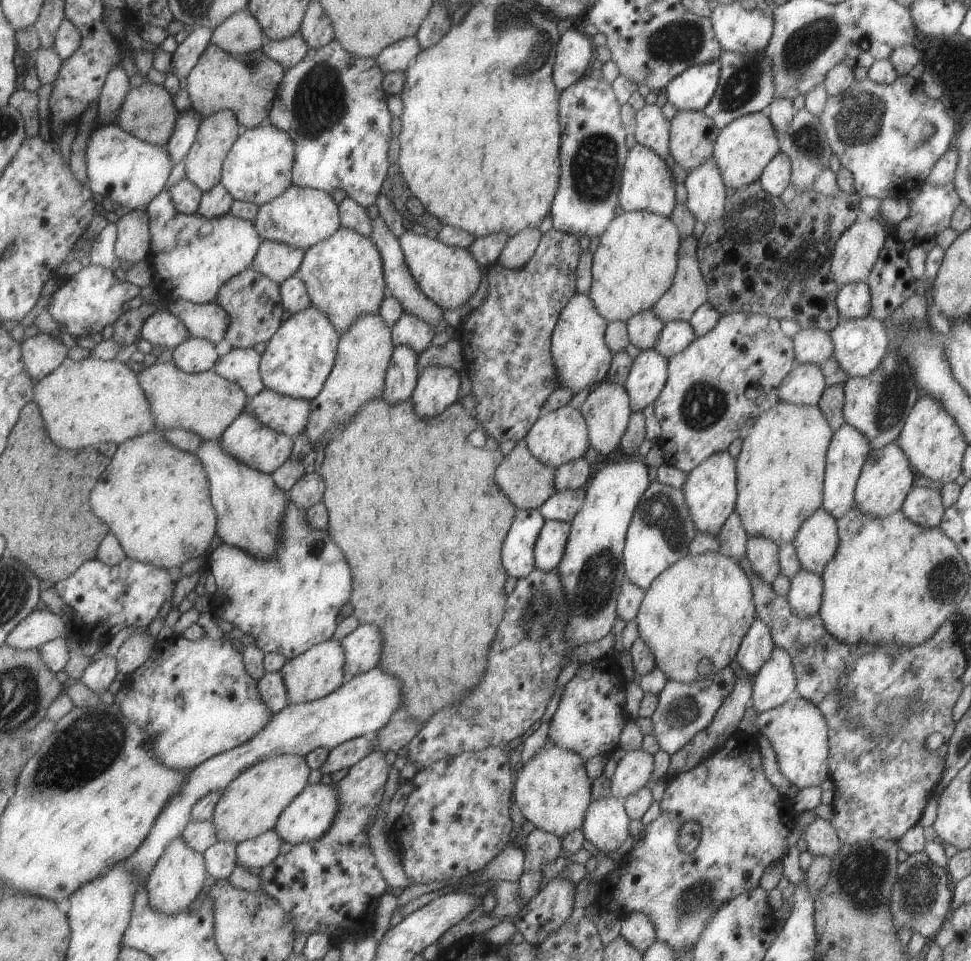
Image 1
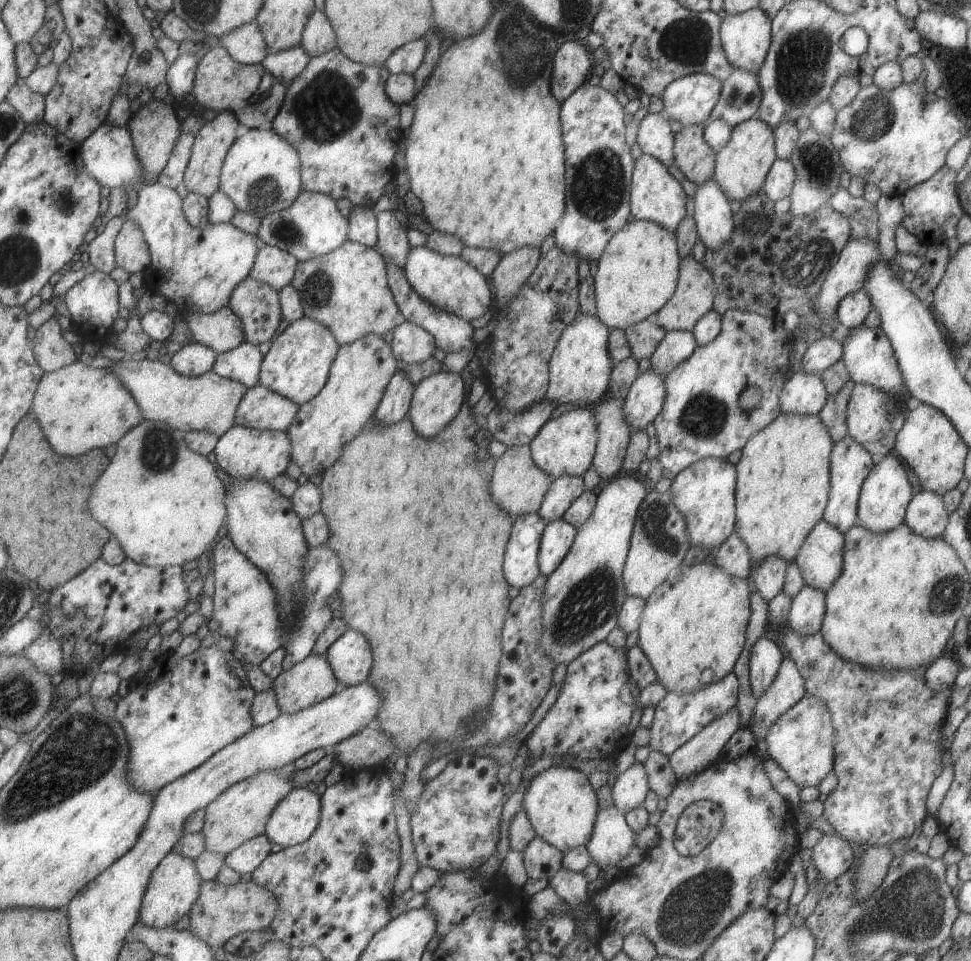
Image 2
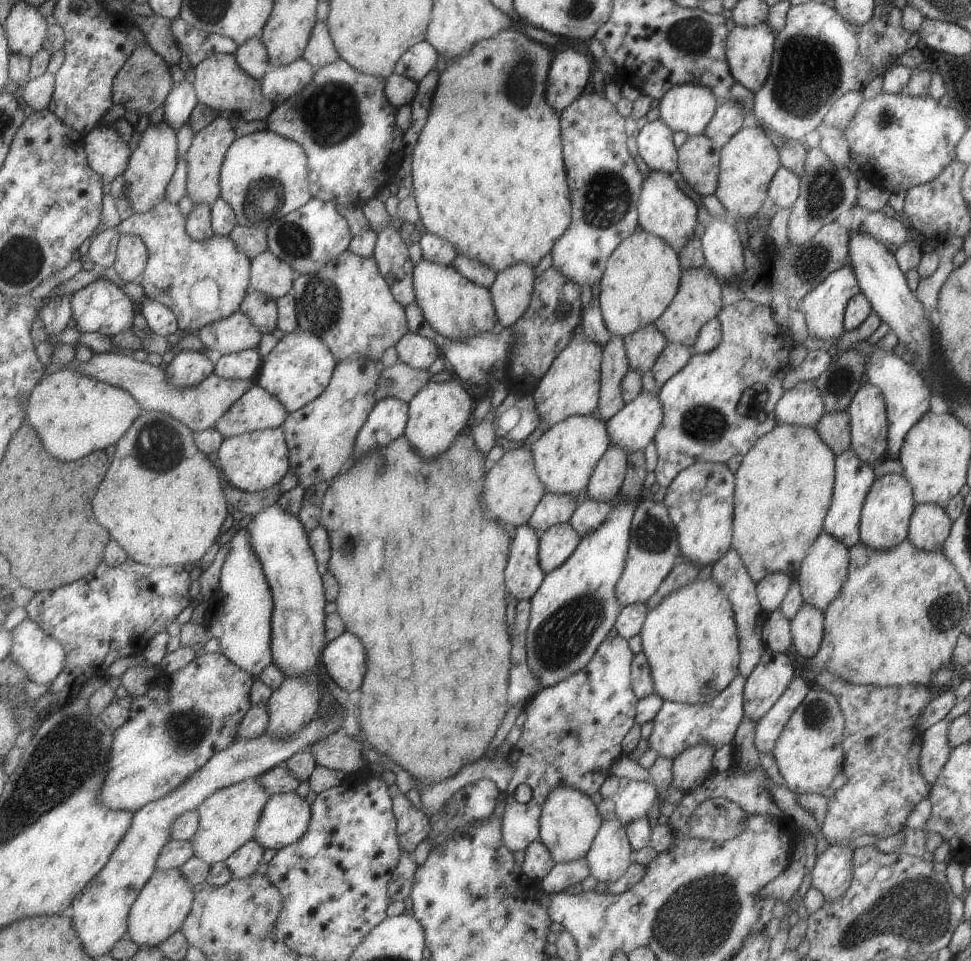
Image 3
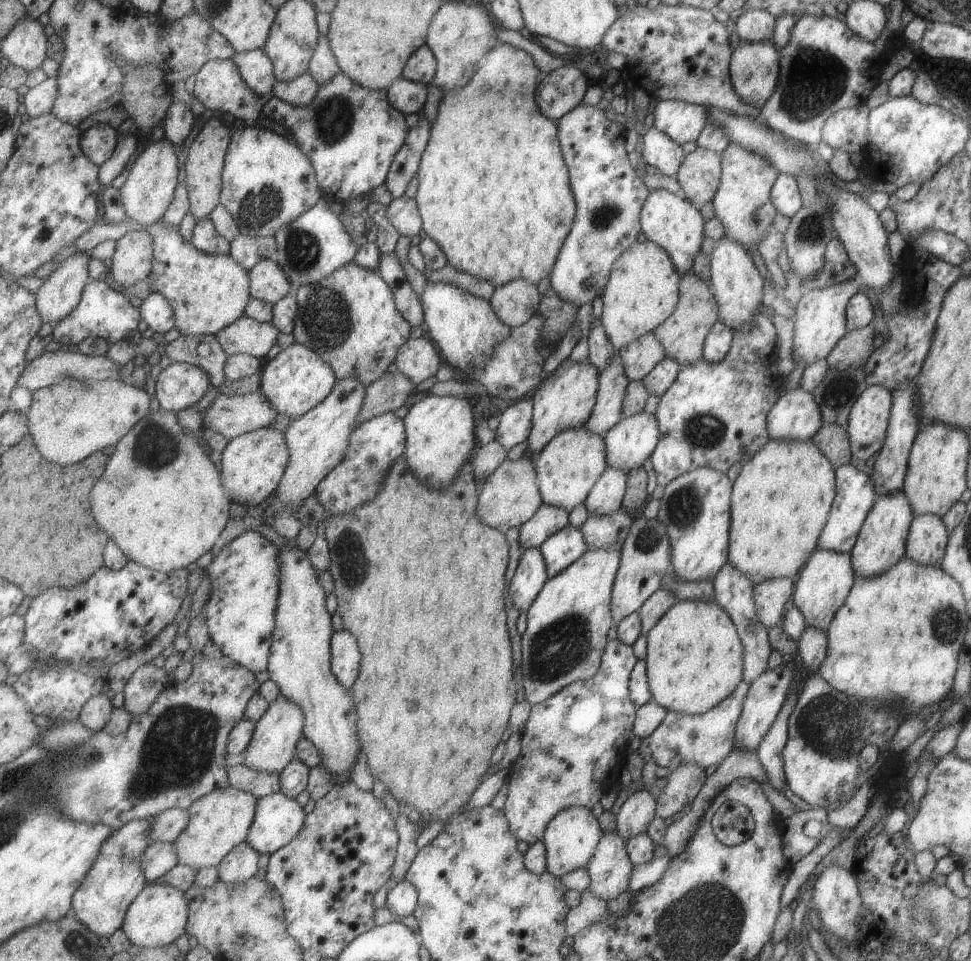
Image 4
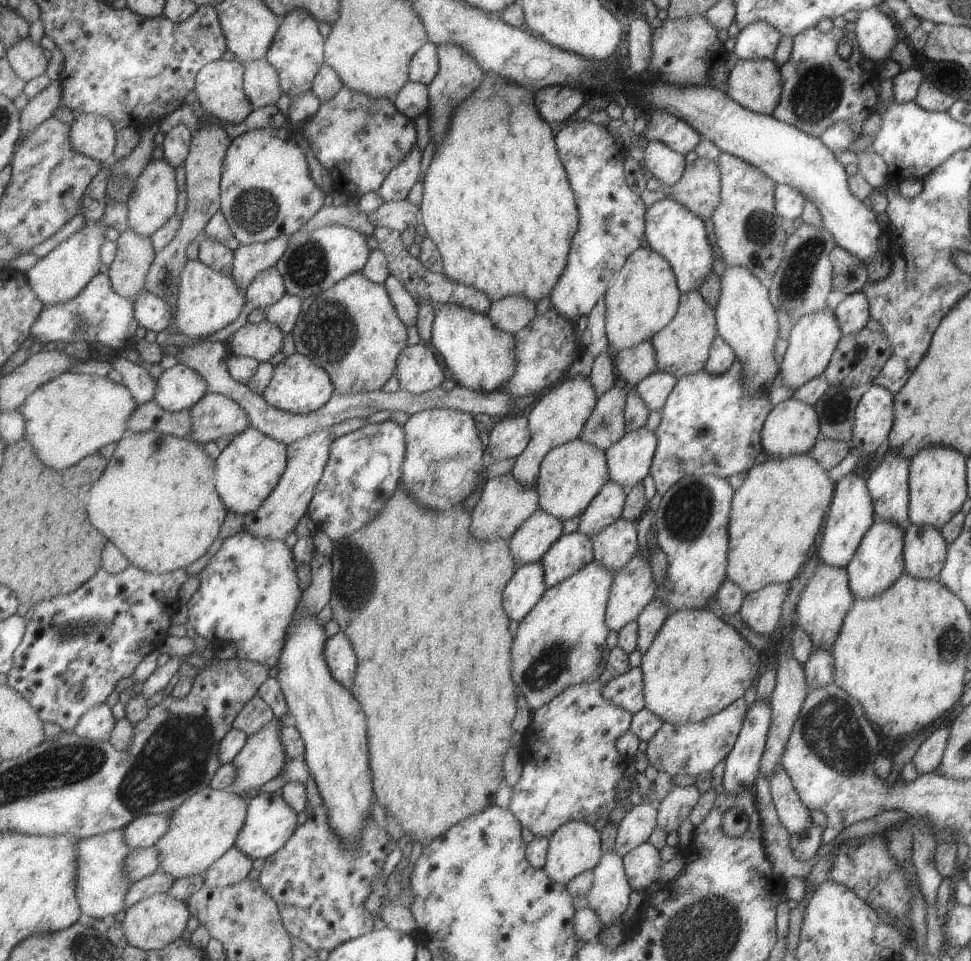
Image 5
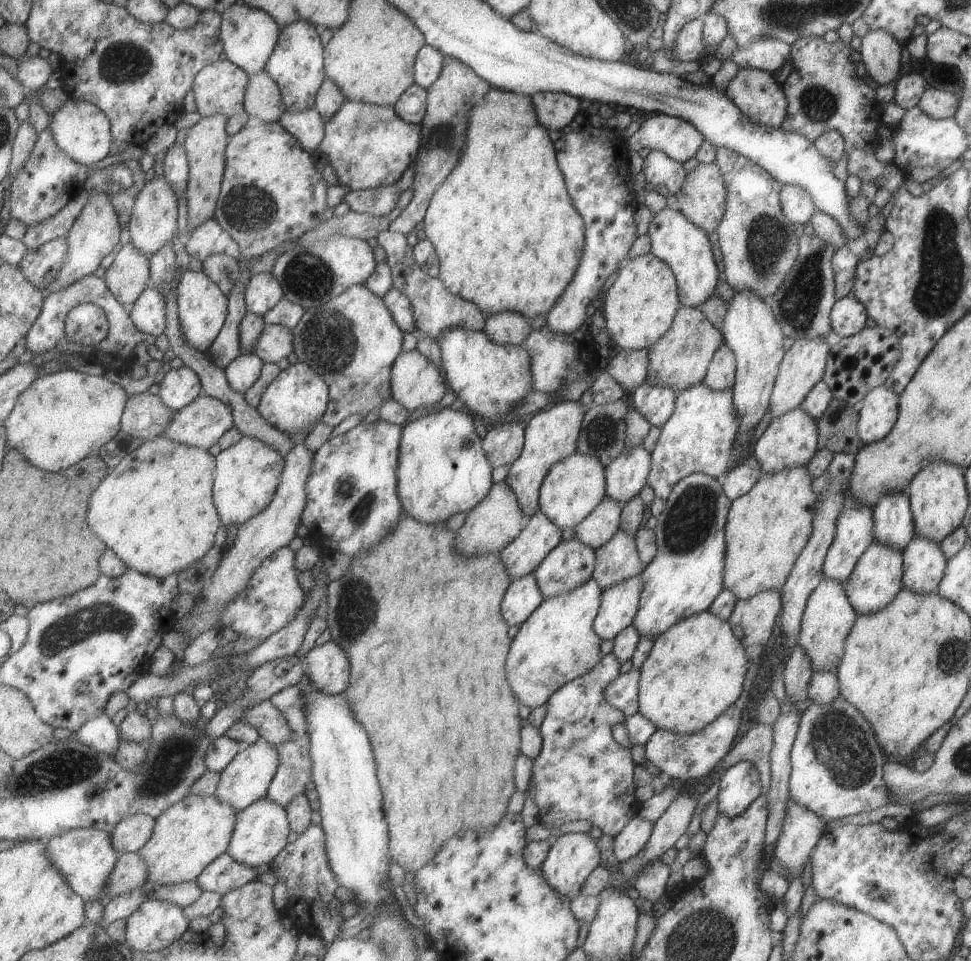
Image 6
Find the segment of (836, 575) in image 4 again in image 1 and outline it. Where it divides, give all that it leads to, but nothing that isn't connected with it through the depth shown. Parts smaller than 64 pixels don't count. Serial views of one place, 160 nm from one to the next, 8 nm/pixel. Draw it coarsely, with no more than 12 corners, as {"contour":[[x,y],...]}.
{"contour":[[819,507],[792,540],[800,568],[821,576],[838,545]]}

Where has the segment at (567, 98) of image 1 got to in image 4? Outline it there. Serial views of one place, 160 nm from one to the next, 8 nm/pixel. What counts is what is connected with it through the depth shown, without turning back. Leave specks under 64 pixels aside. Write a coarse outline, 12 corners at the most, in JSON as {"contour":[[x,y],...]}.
{"contour":[[582,103],[556,124],[575,217],[549,272],[578,308],[641,238],[625,129]]}

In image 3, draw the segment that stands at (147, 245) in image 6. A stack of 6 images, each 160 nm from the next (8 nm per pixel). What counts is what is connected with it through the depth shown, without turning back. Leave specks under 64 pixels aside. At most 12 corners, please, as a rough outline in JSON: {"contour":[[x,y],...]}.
{"contour":[[150,124],[124,174],[135,212],[151,212],[177,173],[177,130]]}

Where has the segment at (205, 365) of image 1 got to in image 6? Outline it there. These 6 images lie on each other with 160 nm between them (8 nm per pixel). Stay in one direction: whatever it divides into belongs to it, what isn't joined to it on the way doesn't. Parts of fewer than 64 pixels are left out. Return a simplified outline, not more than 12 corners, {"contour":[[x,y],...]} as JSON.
{"contour":[[189,366],[164,374],[159,396],[177,412],[196,401],[199,376]]}

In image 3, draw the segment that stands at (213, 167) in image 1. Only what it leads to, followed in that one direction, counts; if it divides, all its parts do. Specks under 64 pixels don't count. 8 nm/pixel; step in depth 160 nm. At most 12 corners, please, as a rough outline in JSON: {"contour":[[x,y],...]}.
{"contour":[[228,115],[193,136],[186,152],[188,197],[211,207],[220,167],[236,141]]}

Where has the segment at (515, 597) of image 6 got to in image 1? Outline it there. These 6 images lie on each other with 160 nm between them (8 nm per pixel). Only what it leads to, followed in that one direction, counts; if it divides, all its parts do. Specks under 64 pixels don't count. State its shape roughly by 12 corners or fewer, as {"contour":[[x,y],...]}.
{"contour":[[516,509],[503,540],[513,578],[534,569],[533,547],[545,522],[538,509]]}

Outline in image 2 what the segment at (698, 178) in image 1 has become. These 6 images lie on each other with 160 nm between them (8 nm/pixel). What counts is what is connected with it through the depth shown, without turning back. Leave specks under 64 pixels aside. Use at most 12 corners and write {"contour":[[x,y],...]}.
{"contour":[[711,177],[693,202],[698,239],[716,251],[733,232],[729,200]]}

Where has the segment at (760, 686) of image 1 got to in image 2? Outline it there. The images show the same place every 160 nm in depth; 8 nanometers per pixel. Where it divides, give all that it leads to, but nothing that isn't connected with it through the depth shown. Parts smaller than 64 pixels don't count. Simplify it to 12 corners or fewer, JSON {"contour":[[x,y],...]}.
{"contour":[[784,658],[756,698],[749,728],[756,741],[806,694],[796,664]]}

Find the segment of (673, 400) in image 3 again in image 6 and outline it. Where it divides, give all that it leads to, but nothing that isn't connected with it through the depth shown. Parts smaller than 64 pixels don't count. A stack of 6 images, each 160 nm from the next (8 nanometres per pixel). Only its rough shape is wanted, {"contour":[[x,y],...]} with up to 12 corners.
{"contour":[[731,389],[676,392],[646,484],[666,500],[689,474],[749,456]]}

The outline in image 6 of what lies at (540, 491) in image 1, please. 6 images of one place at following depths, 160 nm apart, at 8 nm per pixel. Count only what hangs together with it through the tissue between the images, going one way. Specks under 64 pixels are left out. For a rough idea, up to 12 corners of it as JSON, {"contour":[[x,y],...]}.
{"contour":[[504,481],[466,514],[455,552],[500,552],[527,520]]}

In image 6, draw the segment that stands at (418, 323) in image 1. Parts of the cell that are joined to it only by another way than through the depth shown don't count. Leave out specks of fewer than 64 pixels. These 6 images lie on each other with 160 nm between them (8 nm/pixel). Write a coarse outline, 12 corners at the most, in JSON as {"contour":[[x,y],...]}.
{"contour":[[414,349],[391,366],[392,399],[411,414],[440,402],[442,372]]}

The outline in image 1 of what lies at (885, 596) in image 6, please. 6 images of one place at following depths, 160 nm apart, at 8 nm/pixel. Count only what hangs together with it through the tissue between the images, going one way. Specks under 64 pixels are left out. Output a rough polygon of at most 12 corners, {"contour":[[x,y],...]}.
{"contour":[[895,443],[870,448],[854,488],[863,514],[899,511],[915,480]]}

